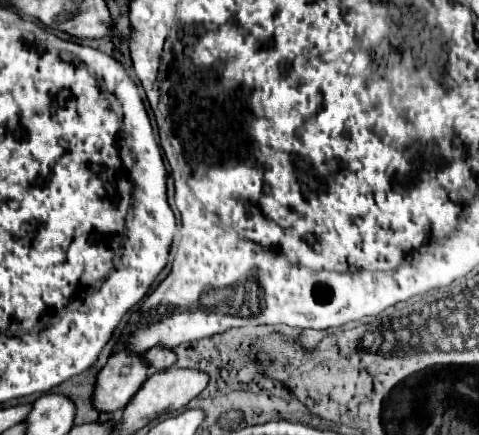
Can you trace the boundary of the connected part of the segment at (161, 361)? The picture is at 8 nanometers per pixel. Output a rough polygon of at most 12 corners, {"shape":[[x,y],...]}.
{"shape":[[156,345],[144,353],[154,371],[172,367],[178,357]]}

